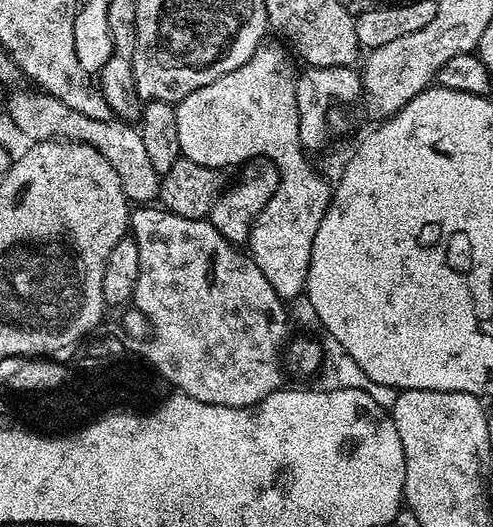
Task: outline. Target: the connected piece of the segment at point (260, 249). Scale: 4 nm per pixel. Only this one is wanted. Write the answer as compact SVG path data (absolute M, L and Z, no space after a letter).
M269 42L260 44L241 68L213 80L213 84L205 88L197 88L197 92L177 103L177 140L180 155L193 160L193 164L223 168L226 162L274 162L279 170L277 202L280 202L279 218L283 222L255 222L249 239L249 256L257 268L265 272L265 280L273 284L280 298L295 300L307 289L313 236L317 236L317 228L321 228L321 220L331 203L333 186L311 170L310 164L302 158L305 151L297 132L259 134L262 118L294 120L297 116L297 69L291 63L292 55L286 45Z

